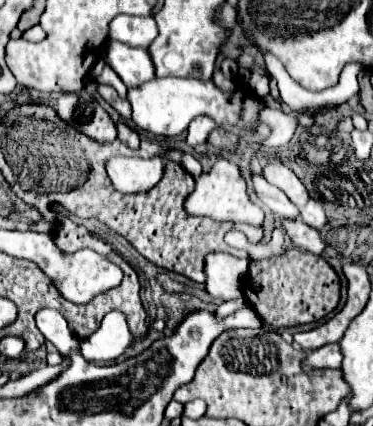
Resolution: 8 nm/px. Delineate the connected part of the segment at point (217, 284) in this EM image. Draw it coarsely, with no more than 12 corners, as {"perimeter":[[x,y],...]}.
{"perimeter":[[205,256],[205,290],[227,302],[241,296],[247,260]]}

